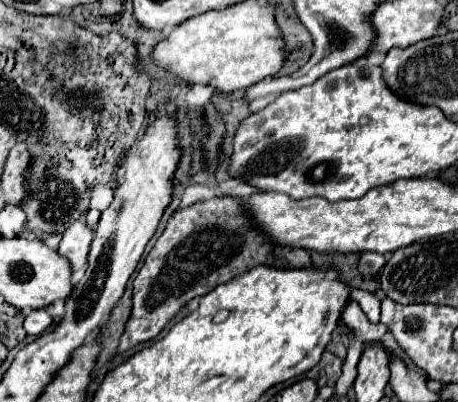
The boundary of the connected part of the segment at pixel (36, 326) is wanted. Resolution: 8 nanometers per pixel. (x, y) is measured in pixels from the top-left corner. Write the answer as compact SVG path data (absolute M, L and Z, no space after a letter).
M33 309L29 315L25 315L23 327L25 327L27 335L39 337L51 323L53 323L53 319L51 319L51 315L45 309Z

